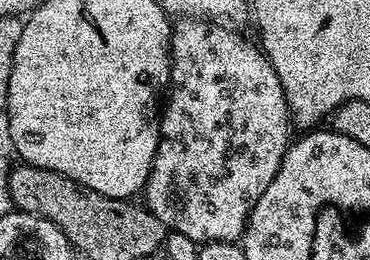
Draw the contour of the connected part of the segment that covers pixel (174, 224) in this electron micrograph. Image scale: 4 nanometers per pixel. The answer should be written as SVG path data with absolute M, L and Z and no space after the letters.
M185 16L177 19L172 24L172 75L170 77L170 87L167 89L168 105L163 105L160 122L160 141L158 150L154 154L152 169L148 175L147 182L142 189L143 203L149 212L153 212L165 226L165 229L173 232L186 234L186 238L197 242L207 242L210 240L231 240L239 241L244 234L244 226L248 222L248 215L252 212L252 207L262 198L262 190L270 186L274 174L284 157L290 143L288 128L290 129L290 117L288 115L288 103L282 90L282 82L274 70L274 66L264 55L259 43L247 40L244 36L235 36L231 32L231 27L220 22L213 22L208 18L198 16Z

